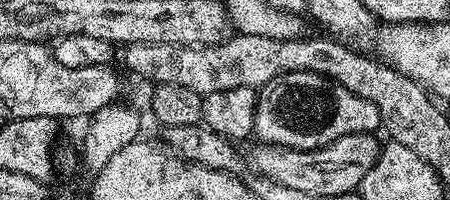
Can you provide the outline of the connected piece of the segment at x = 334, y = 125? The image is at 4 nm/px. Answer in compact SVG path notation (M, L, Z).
M298 74L295 80L269 82L257 90L253 134L271 146L318 150L320 146L329 146L343 136L373 134L381 129L379 110L371 100L355 96L355 92L347 92L347 88L321 74Z

